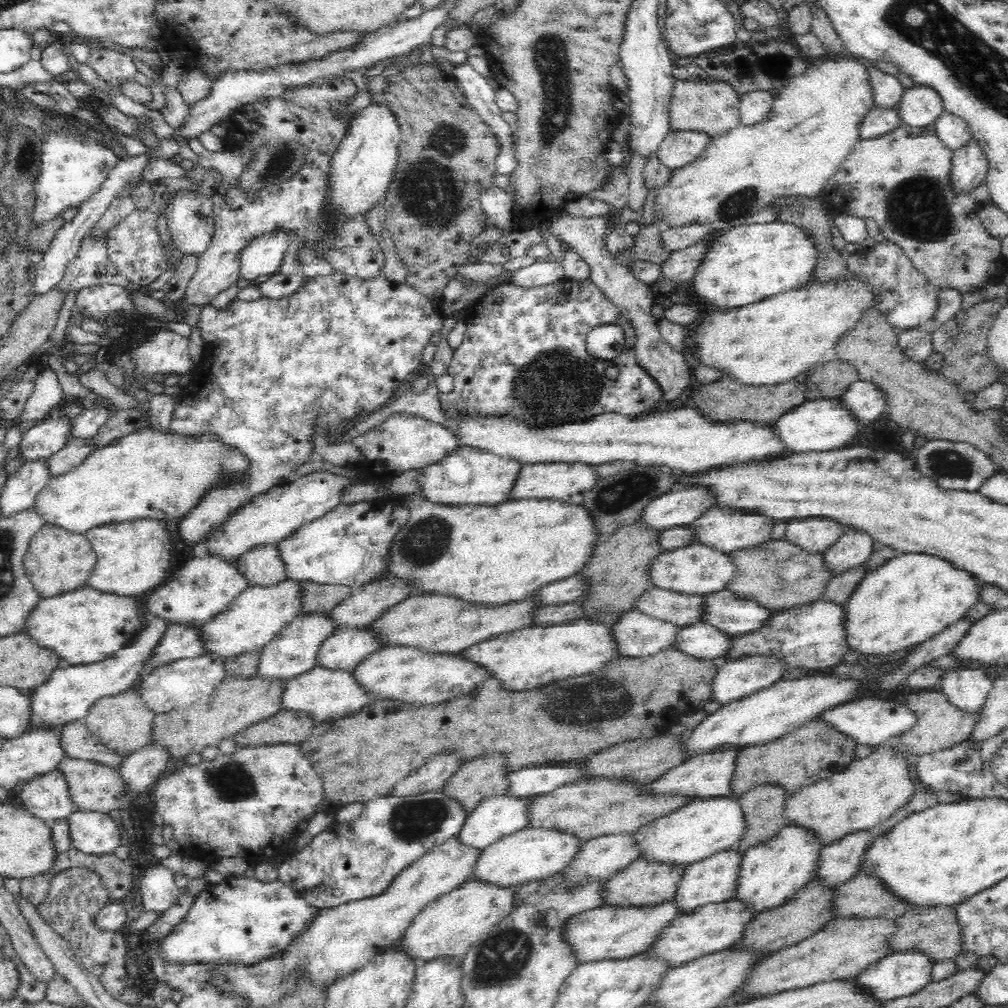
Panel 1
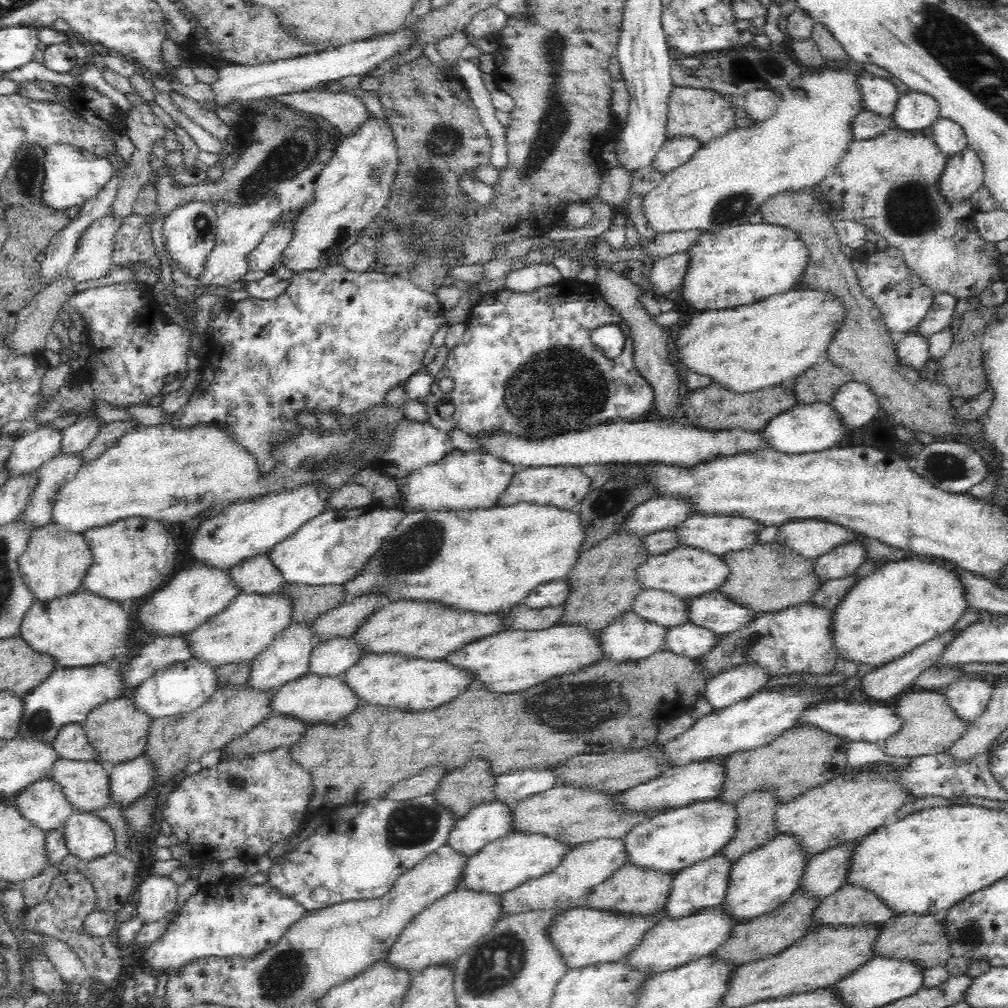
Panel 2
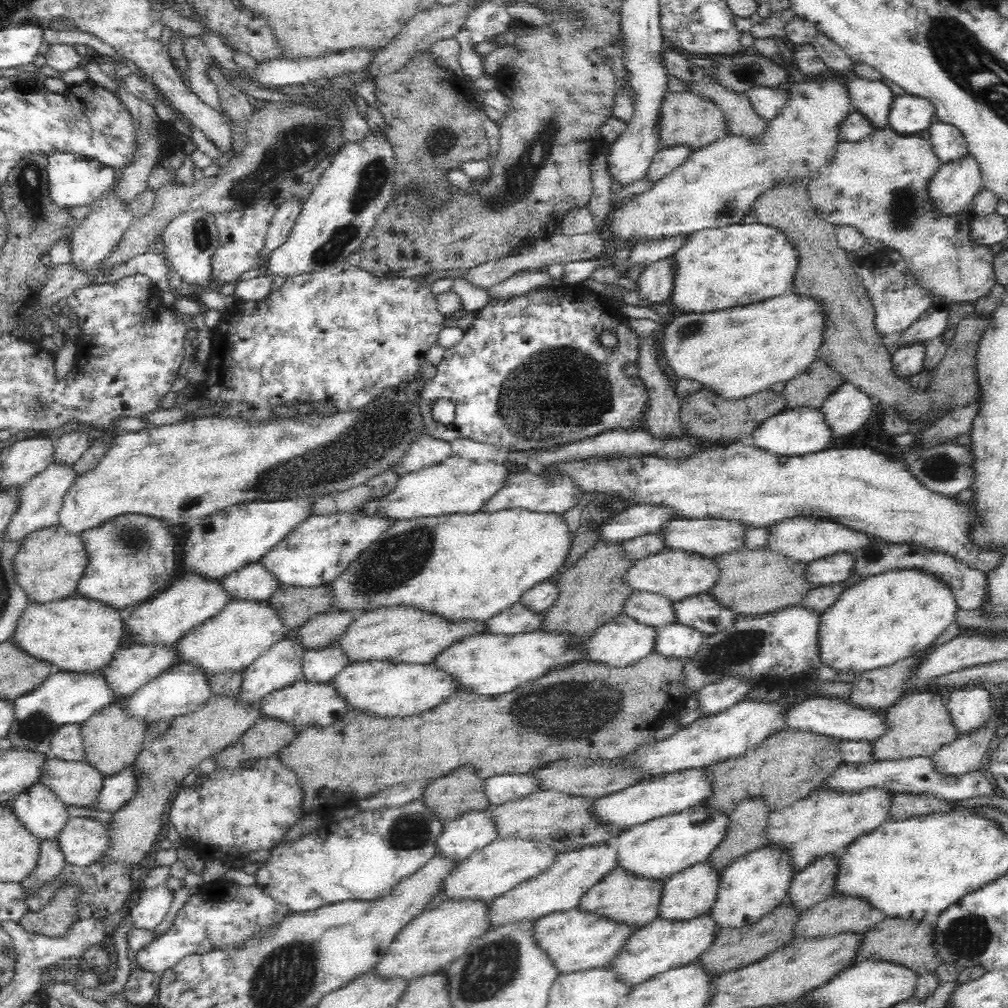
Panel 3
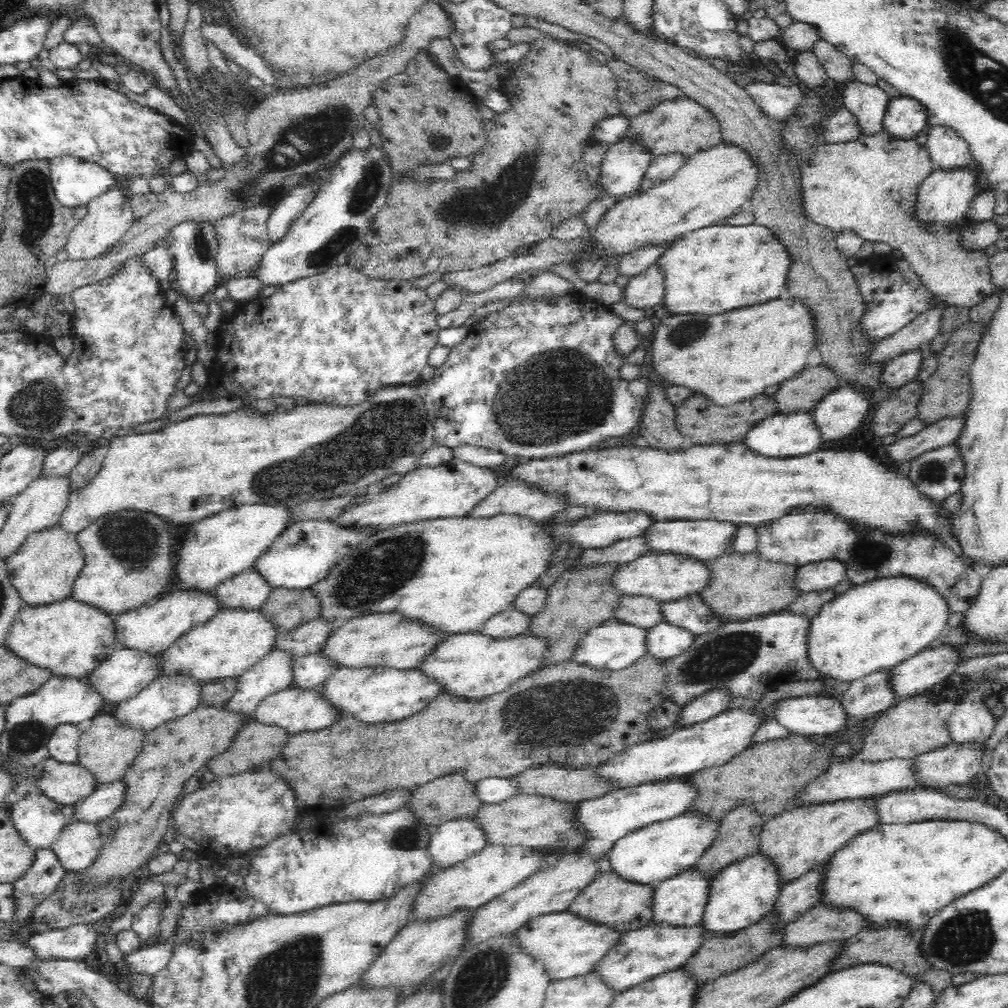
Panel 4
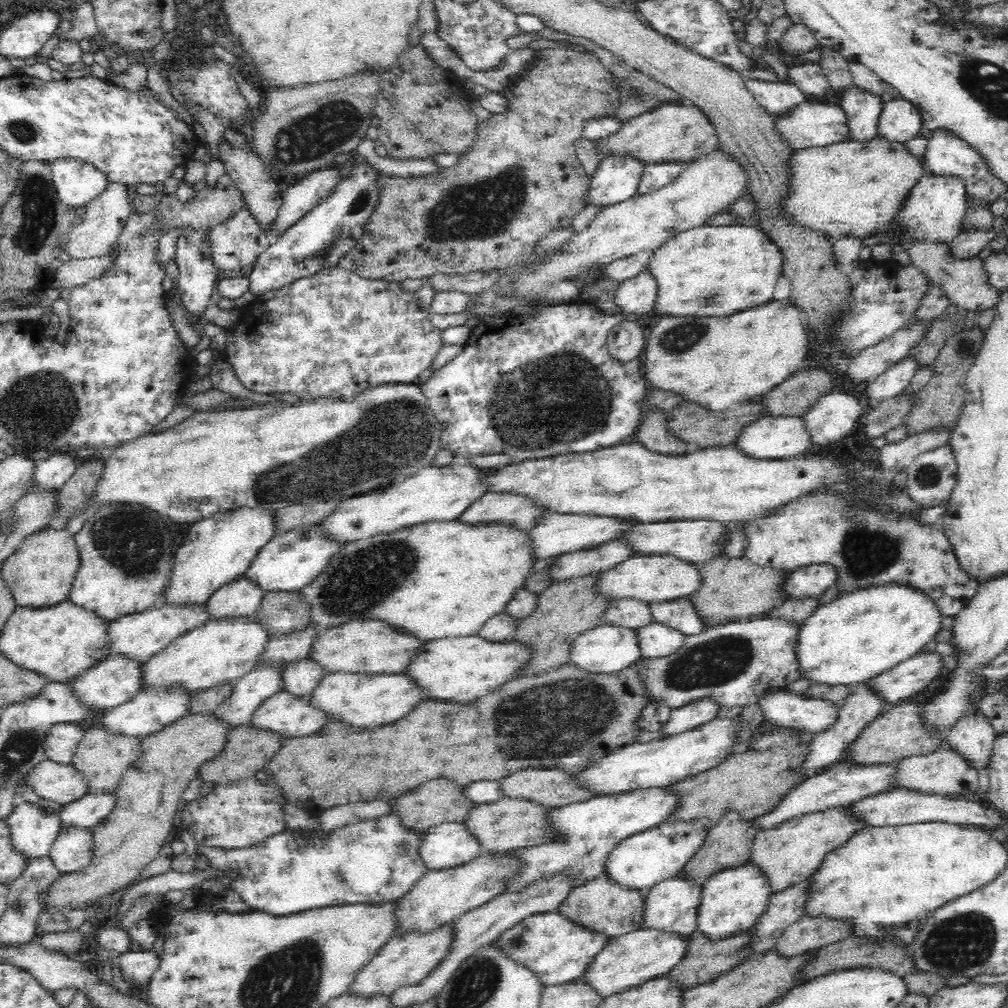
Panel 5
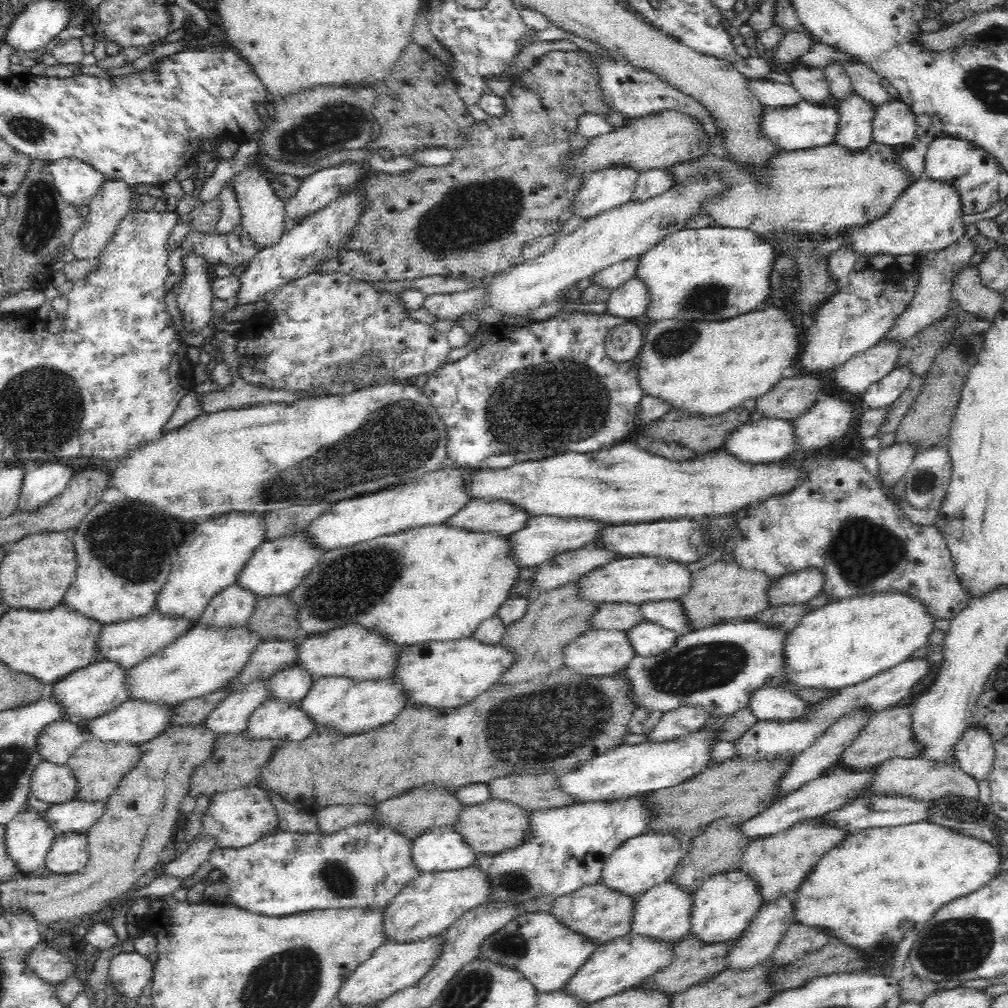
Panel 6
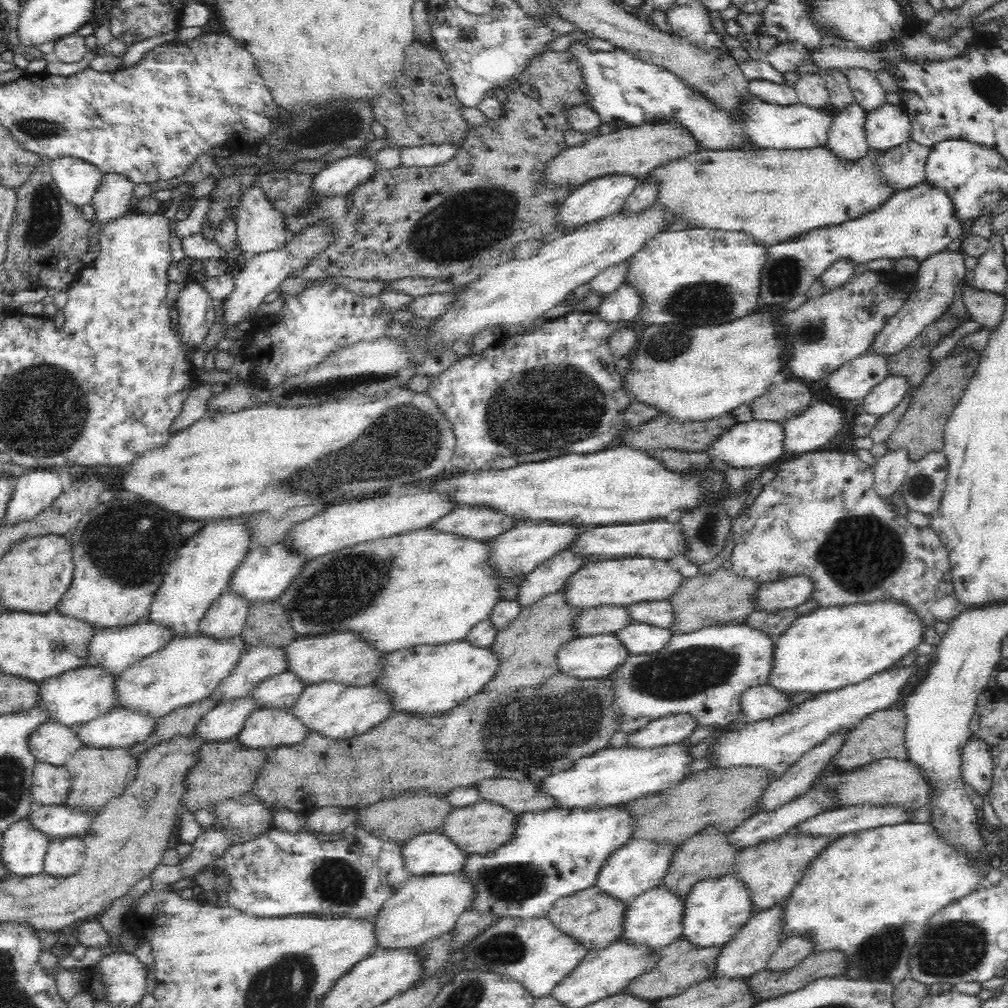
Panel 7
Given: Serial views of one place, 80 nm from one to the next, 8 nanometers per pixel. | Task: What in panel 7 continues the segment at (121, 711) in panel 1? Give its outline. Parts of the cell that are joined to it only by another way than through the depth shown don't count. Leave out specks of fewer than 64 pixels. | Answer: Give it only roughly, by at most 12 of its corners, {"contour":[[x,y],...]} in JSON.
{"contour":[[83,746],[66,803],[98,814],[136,774],[129,747]]}

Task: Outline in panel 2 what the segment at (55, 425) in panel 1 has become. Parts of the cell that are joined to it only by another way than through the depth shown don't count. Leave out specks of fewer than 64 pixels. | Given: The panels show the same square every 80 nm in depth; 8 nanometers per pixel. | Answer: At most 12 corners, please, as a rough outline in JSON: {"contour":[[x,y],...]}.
{"contour":[[41,425],[12,440],[9,476],[40,468],[62,448],[62,430]]}

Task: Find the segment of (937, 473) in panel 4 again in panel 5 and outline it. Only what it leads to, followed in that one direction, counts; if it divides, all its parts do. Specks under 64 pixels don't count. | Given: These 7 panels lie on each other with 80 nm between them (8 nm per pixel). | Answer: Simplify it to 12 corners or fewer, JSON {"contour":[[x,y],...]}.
{"contour":[[952,447],[916,457],[907,489],[920,507],[951,498],[958,482]]}

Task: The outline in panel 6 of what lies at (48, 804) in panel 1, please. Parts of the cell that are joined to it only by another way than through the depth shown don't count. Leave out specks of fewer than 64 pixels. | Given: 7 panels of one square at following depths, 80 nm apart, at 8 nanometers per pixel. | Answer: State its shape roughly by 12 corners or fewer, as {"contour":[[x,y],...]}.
{"contour":[[25,806],[5,825],[24,874],[45,865],[50,819]]}

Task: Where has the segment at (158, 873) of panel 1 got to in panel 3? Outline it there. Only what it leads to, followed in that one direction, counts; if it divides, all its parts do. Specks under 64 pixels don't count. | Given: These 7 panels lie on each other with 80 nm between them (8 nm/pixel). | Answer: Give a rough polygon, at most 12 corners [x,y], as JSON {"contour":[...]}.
{"contour":[[166,883],[140,891],[129,910],[136,927],[154,929],[164,920],[174,891]]}

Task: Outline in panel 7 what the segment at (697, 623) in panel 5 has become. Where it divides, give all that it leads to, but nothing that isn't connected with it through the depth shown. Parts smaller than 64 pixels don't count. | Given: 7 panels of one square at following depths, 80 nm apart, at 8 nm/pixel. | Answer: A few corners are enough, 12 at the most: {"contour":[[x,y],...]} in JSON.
{"contour":[[670,601],[628,605],[635,623],[672,629]]}

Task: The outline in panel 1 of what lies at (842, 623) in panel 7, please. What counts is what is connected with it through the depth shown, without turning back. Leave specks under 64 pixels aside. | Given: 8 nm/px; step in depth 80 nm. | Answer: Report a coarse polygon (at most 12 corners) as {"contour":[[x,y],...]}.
{"contour":[[896,554],[846,605],[848,648],[888,656],[962,620],[983,583]]}

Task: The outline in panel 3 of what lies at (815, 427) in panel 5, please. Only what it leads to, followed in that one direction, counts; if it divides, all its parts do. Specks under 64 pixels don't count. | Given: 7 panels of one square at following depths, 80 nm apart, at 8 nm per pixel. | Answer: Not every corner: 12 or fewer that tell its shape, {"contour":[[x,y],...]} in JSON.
{"contour":[[850,381],[821,408],[837,438],[858,432],[879,409]]}

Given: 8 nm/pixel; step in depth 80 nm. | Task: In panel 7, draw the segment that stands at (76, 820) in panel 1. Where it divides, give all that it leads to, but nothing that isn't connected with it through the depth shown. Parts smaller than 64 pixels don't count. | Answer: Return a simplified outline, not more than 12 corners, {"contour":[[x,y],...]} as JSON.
{"contour":[[83,838],[56,839],[48,846],[46,873],[76,874],[84,866]]}

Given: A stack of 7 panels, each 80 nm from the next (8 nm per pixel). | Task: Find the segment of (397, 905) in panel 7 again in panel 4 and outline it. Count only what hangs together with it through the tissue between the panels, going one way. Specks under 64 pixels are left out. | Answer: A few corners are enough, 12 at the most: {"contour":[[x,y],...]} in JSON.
{"contour":[[488,844],[436,872],[411,921],[474,909],[542,871],[542,847]]}

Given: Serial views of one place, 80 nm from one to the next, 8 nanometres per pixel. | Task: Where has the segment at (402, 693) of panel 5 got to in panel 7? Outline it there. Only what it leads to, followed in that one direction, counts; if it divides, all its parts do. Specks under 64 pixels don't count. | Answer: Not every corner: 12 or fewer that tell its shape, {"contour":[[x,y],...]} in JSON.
{"contour":[[310,683],[290,709],[338,742],[392,714],[378,685]]}

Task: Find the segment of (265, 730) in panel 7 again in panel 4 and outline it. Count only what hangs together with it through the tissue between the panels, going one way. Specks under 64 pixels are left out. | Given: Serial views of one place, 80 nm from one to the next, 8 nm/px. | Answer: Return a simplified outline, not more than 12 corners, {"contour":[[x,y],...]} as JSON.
{"contour":[[292,684],[259,703],[254,718],[294,735],[341,716],[322,690]]}

